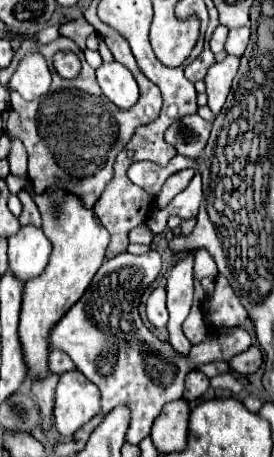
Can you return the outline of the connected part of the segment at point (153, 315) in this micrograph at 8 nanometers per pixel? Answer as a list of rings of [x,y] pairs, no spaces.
[[[158,287],[150,293],[146,301],[146,317],[156,329],[166,327],[168,311],[166,311],[166,289],[164,287]]]

